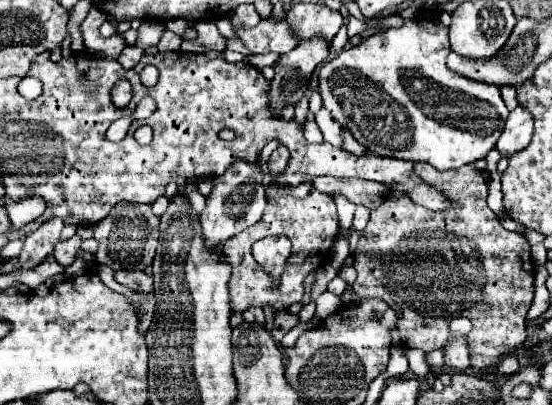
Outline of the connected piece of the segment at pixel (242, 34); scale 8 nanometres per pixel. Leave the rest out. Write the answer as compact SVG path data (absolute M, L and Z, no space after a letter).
M262 19L256 27L234 27L234 33L238 35L238 39L252 51L252 53L270 53L270 51L276 51L276 53L286 53L290 49L294 49L298 45L298 37L294 35L294 29L286 23L286 21L268 21L268 19Z

